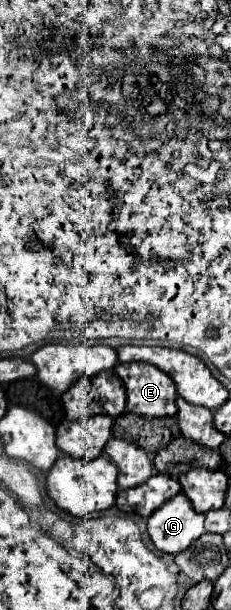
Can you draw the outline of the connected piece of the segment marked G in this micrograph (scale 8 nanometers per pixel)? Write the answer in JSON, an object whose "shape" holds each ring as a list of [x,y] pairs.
{"shape":[[[179,493],[149,517],[151,541],[163,553],[181,553],[205,533],[203,519],[205,517],[191,507],[189,499]]]}

